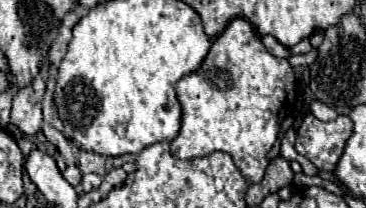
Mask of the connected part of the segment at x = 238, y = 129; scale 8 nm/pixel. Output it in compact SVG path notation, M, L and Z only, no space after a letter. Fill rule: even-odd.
M233 19L225 27L225 31L213 41L199 69L183 77L175 85L177 99L181 103L181 129L179 135L171 141L171 153L179 159L193 159L209 155L213 151L225 151L233 157L235 165L239 167L247 183L261 183L265 169L269 165L269 159L265 159L267 151L277 141L281 111L287 95L291 95L293 89L295 89L295 75L291 63L287 59L271 55L261 43L259 35L245 19Z

